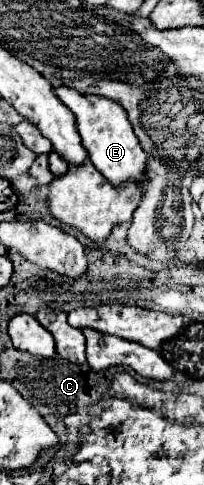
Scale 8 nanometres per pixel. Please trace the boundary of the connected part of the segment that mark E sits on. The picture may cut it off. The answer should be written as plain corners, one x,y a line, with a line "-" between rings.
55,85
55,95
59,97
59,101
63,101
63,105
67,105
73,111
77,119
77,131
83,139
83,147
89,153
89,159
93,161
97,171
109,183
121,185
127,179
141,181
145,177
147,155
133,133
133,127
127,119
125,109
117,101
109,97
99,97
99,95
83,95
65,85

